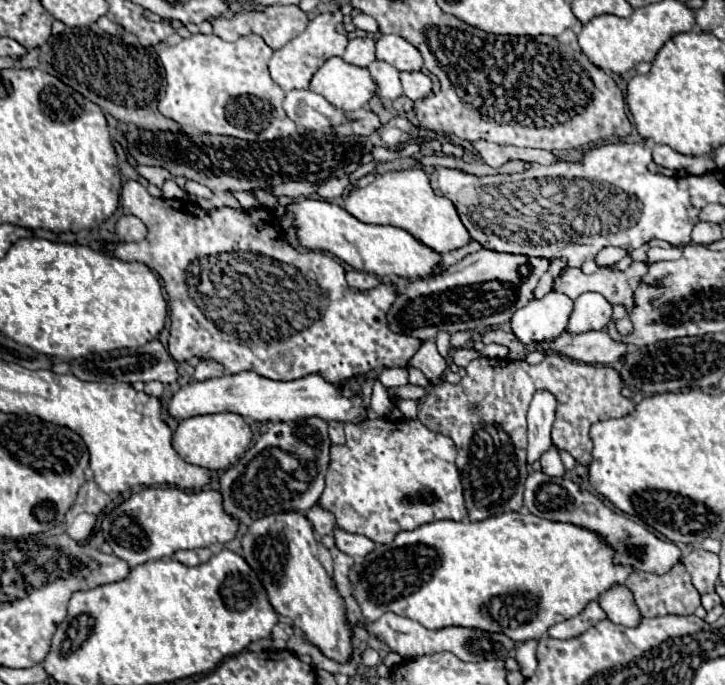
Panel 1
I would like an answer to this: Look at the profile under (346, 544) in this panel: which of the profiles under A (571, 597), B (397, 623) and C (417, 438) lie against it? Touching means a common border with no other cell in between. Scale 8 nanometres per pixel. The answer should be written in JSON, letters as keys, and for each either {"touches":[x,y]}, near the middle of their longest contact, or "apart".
{"A":{"touches":[368,553]},"B":"apart","C":{"touches":[356,533]}}

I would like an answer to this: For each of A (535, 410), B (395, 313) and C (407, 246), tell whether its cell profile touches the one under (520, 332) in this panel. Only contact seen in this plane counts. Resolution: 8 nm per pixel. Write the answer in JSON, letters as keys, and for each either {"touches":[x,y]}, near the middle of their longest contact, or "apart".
{"A":"apart","B":{"touches":[519,309]},"C":"apart"}

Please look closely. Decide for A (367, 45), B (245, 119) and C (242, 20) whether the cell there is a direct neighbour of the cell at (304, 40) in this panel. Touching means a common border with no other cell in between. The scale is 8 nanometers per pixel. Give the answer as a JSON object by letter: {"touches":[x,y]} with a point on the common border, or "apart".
{"A":{"touches":[345,48]},"B":{"touches":[271,76]},"C":{"touches":[293,38]}}

